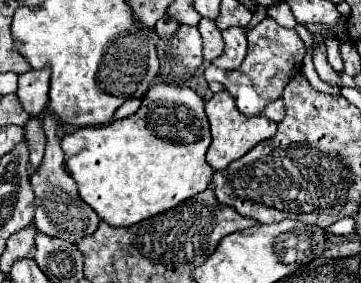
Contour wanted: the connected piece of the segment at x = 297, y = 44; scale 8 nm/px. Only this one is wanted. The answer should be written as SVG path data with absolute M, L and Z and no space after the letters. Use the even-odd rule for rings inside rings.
M266 17L252 31L248 31L248 55L236 71L226 71L226 69L208 65L204 69L204 77L206 77L206 81L222 83L226 87L226 91L230 91L232 97L236 99L236 107L244 115L256 117L262 113L262 109L270 101L274 101L282 95L286 81L290 81L290 77L298 75L298 71L302 69L305 53L305 45L294 29L280 27L274 19Z

